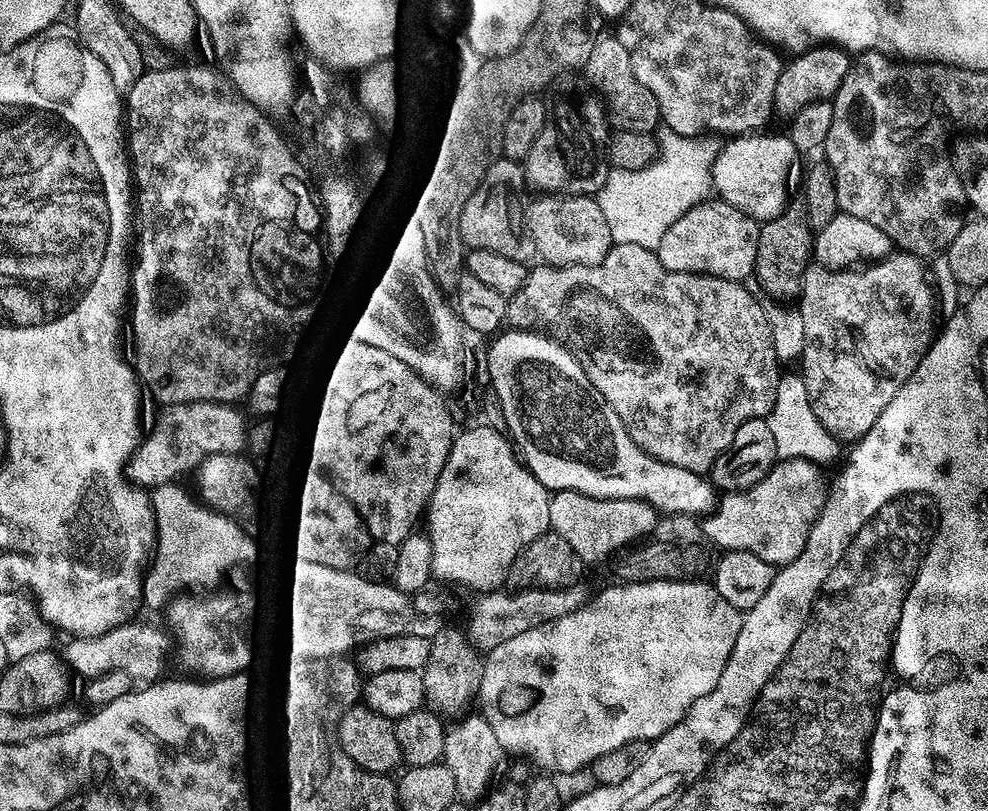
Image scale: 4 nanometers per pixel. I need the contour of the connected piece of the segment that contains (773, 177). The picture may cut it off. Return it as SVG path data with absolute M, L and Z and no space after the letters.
M740 134L720 152L712 164L711 187L716 187L719 199L742 210L757 222L774 219L785 208L790 198L788 175L798 153L791 135L764 136L766 134Z

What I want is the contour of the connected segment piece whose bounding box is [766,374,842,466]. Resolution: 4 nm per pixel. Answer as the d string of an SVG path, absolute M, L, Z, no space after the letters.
M788 374L781 377L776 401L766 419L774 434L774 446L780 460L802 458L811 460L813 464L827 466L831 460L839 458L841 441L835 440L830 430L826 430L822 422L818 422L812 409L812 398L808 395L807 383L803 379L800 381L798 377Z

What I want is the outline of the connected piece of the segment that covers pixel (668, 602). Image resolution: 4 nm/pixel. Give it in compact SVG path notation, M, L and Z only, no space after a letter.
M655 580L649 584L616 584L614 588L606 588L599 595L597 593L590 603L566 617L560 617L541 628L530 628L521 634L518 644L528 648L528 656L522 657L520 664L513 666L512 677L505 682L500 692L500 712L504 720L497 721L496 734L503 749L510 753L520 748L522 755L529 756L538 767L548 768L549 773L569 772L591 766L598 758L602 758L602 754L610 754L610 750L618 750L624 744L636 744L640 740L654 742L688 715L690 706L694 706L700 698L710 694L714 686L718 686L744 621L741 609L730 606L730 602L726 602L726 598L722 598L722 594L718 594L711 583L688 583L684 580Z

